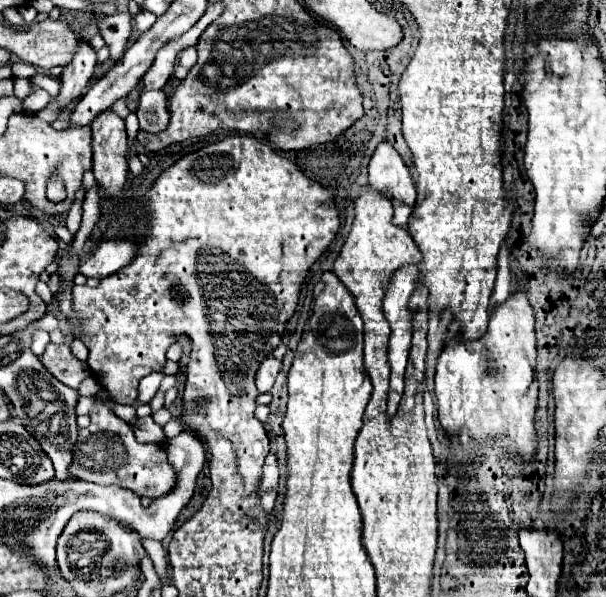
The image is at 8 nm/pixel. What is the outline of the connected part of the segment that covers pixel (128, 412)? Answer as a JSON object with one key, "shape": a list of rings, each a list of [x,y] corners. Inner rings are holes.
{"shape":[[[113,404],[113,410],[115,410],[115,416],[117,418],[121,418],[123,422],[127,422],[127,424],[135,424],[135,420],[137,420],[137,416],[135,416],[135,406],[121,406],[121,404]]]}

